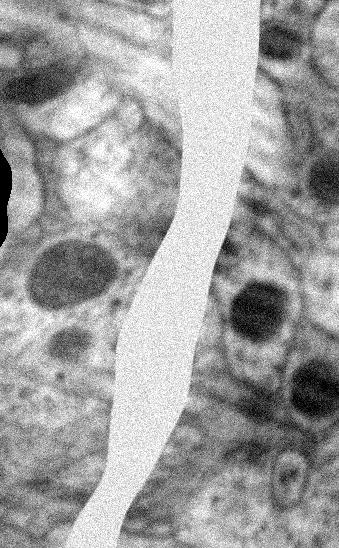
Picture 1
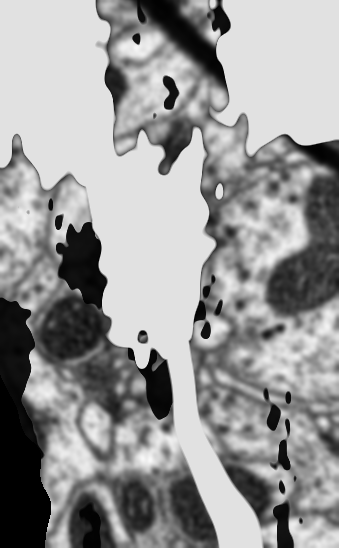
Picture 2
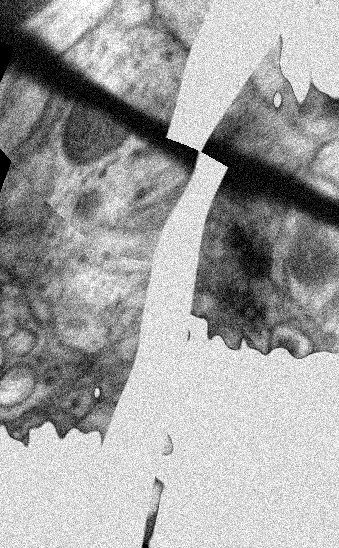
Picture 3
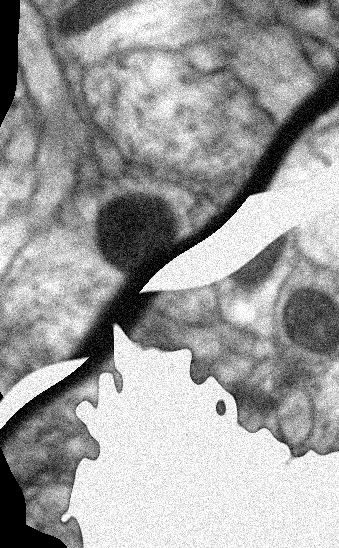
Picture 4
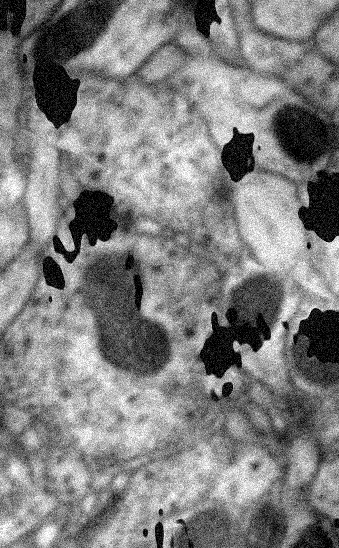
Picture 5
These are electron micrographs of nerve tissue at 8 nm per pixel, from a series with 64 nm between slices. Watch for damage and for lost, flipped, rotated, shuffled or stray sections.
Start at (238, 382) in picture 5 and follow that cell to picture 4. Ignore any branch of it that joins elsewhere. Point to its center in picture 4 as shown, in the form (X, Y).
(199, 344)

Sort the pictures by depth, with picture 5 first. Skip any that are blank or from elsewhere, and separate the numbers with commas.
5, 2, 4, 1, 3

